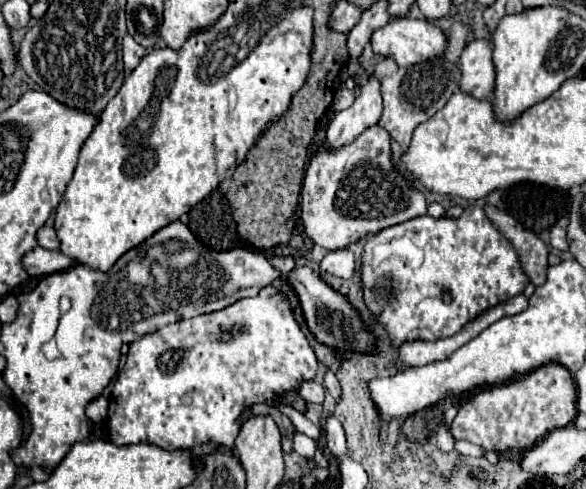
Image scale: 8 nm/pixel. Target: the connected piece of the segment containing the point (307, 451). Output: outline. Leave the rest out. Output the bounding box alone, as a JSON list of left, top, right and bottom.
[292,430,316,458]

